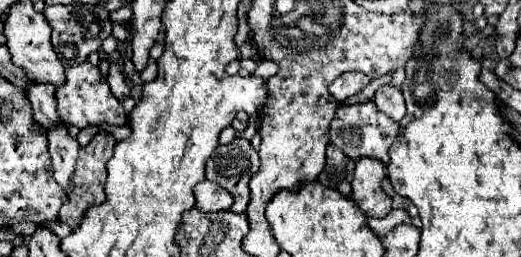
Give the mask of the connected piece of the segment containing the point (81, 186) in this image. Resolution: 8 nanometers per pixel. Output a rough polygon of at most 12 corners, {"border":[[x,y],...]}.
{"border":[[101,131],[79,149],[59,221],[75,229],[105,199],[115,137]]}

